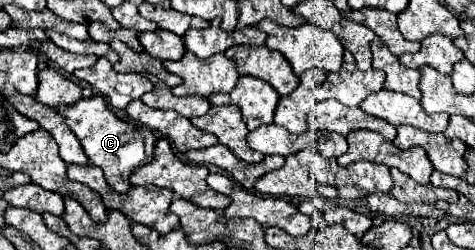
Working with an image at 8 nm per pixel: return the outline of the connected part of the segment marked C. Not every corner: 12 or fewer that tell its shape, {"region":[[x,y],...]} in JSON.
{"region":[[101,95],[59,105],[89,163],[117,193],[147,163],[143,127]]}

